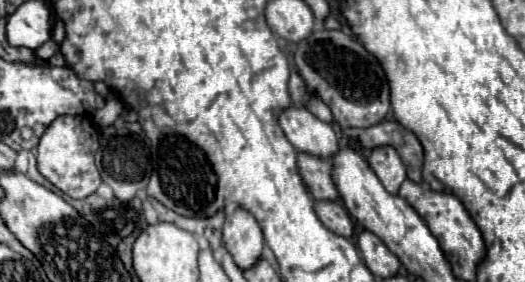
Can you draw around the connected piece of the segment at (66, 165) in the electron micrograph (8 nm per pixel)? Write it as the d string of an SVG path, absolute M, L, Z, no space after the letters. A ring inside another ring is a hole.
M59 116L41 136L37 146L37 168L39 172L63 194L71 198L91 196L99 184L101 176L95 166L94 154L99 148L99 132L93 122L85 116Z

